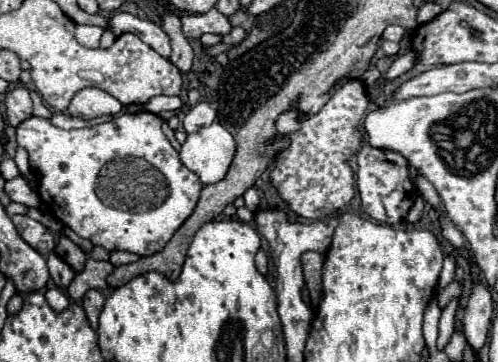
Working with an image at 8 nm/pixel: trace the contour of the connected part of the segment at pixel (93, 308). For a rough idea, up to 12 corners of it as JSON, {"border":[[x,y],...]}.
{"border":[[94,290],[94,300],[82,300],[82,308],[94,330],[102,312],[104,292]]}

